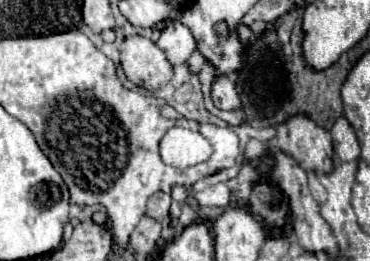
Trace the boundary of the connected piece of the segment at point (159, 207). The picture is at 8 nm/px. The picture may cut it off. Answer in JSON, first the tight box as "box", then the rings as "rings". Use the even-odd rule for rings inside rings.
{"box":[146,192,170,222],"rings":[[[156,192],[148,198],[146,204],[146,216],[162,222],[168,218],[168,208],[170,208],[170,196],[164,192]]]}

